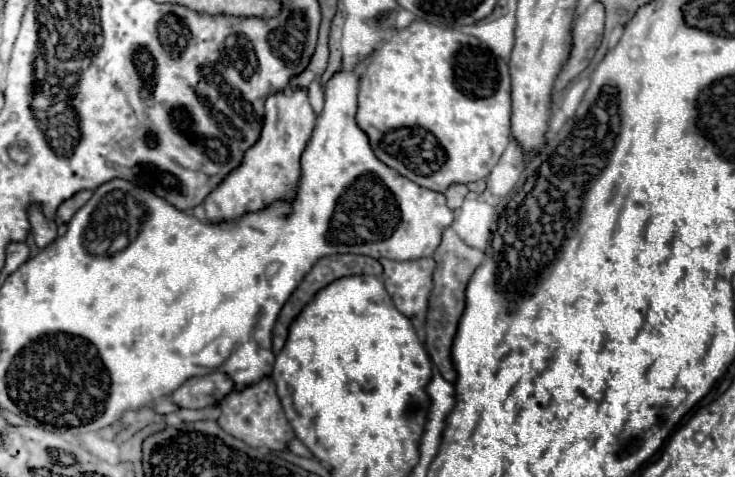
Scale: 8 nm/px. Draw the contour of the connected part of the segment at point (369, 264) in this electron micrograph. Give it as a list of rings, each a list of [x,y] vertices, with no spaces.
[[[329,255],[329,257],[319,259],[319,261],[315,263],[315,267],[311,269],[311,273],[305,275],[305,279],[299,283],[299,287],[291,293],[289,301],[283,305],[283,309],[281,309],[281,313],[279,313],[279,319],[277,319],[275,327],[273,327],[273,351],[279,353],[279,351],[283,349],[285,341],[287,341],[287,329],[289,329],[291,321],[301,313],[301,309],[313,299],[313,295],[315,295],[319,289],[323,289],[325,285],[329,285],[331,281],[335,281],[335,279],[339,279],[339,277],[347,277],[347,275],[353,275],[353,273],[355,273],[355,275],[375,275],[375,277],[381,277],[383,267],[381,267],[381,263],[379,263],[377,259],[373,259],[373,257],[363,257],[363,255]]]

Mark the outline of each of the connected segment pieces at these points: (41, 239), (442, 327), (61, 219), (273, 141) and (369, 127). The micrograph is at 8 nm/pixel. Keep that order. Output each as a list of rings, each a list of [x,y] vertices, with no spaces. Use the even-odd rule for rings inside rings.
[[[33,205],[29,211],[29,223],[33,227],[33,235],[35,235],[35,243],[39,249],[51,245],[57,237],[57,225],[49,219],[43,217],[39,205]]]
[[[447,227],[443,231],[443,239],[441,239],[437,251],[433,253],[433,259],[435,259],[437,267],[433,271],[433,291],[431,291],[431,299],[429,299],[429,313],[427,313],[427,325],[425,325],[425,331],[427,331],[425,347],[429,351],[433,365],[439,369],[439,373],[449,383],[453,383],[453,379],[457,377],[457,371],[453,369],[453,361],[451,361],[451,345],[453,345],[453,337],[457,331],[457,323],[465,309],[467,281],[473,275],[473,271],[481,265],[483,253],[479,249],[465,245],[465,241],[459,239],[459,235],[451,227]]]
[[[79,191],[79,193],[73,195],[71,199],[63,201],[63,203],[59,205],[57,213],[55,213],[55,223],[57,223],[57,225],[69,223],[69,219],[73,217],[73,213],[75,213],[79,207],[83,207],[83,205],[89,201],[89,197],[91,197],[91,191]]]
[[[287,89],[269,95],[265,99],[265,119],[257,143],[245,151],[241,167],[231,171],[203,201],[207,219],[235,219],[247,211],[259,211],[275,199],[293,199],[301,175],[299,159],[315,127],[315,119],[317,115],[309,105],[307,89]]]
[[[413,21],[383,43],[361,73],[357,123],[369,135],[375,155],[403,177],[431,191],[443,193],[449,185],[485,179],[511,141],[509,117],[511,81],[507,63],[493,55],[485,43],[459,29]]]

